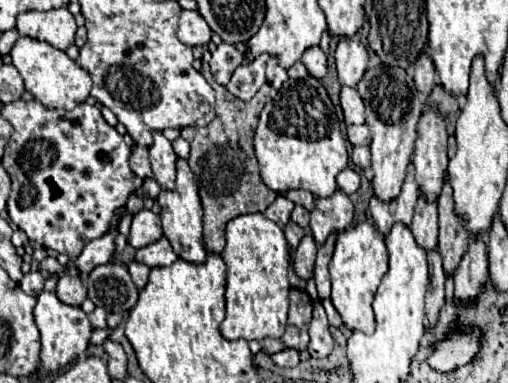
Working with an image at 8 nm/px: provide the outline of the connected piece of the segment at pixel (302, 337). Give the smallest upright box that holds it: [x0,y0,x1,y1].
[278,289,312,351]

